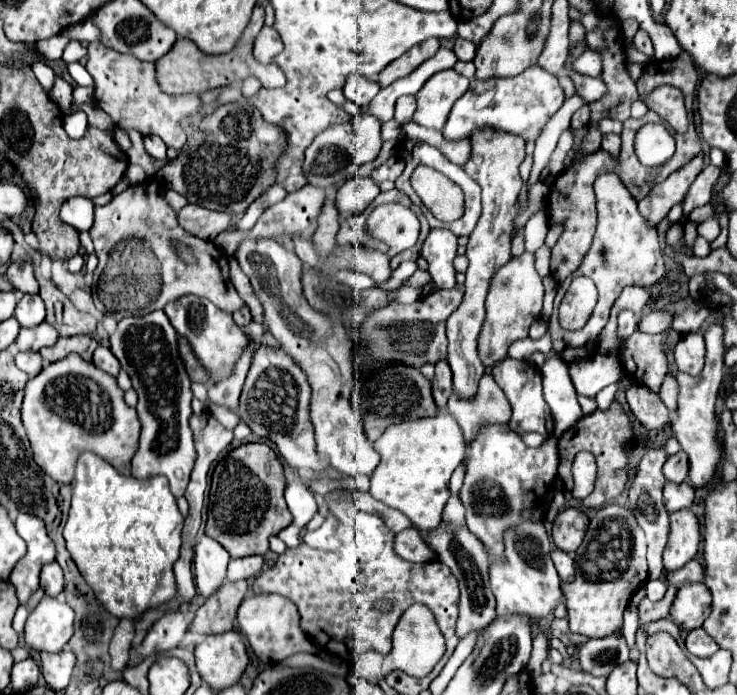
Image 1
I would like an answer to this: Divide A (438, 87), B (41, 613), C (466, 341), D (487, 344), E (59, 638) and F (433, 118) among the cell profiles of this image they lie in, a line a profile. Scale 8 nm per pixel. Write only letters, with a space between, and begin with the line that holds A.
A F
B E
C
D

